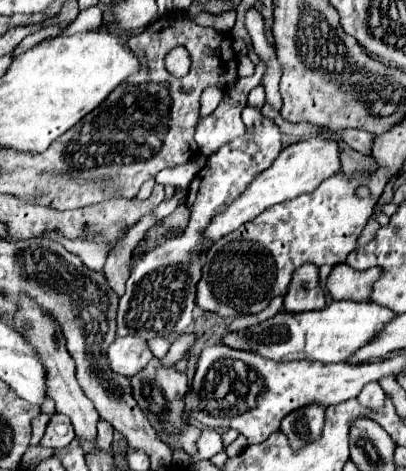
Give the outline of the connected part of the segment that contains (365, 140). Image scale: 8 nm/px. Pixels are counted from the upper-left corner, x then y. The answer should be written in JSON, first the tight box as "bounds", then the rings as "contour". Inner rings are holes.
{"bounds":[342,130,376,154],"contour":[[[344,130],[342,132],[342,140],[352,148],[352,150],[358,150],[362,154],[372,154],[372,144],[374,144],[374,138],[376,134],[370,134],[370,132],[364,132],[364,130]]]}

